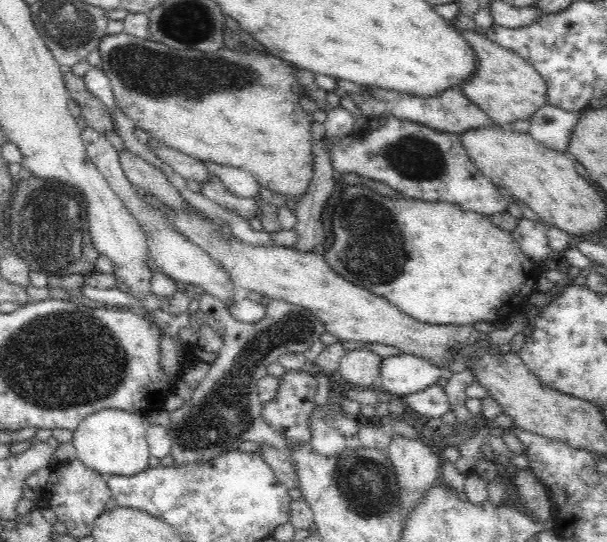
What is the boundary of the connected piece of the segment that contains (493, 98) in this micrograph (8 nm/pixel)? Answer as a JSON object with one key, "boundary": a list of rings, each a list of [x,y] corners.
{"boundary":[[[459,30],[459,35],[468,42],[468,47],[476,54],[476,69],[470,79],[462,81],[458,88],[462,94],[484,111],[497,125],[505,126],[528,117],[546,104],[546,84],[544,78],[534,70],[524,58],[490,39],[481,31]]]}

